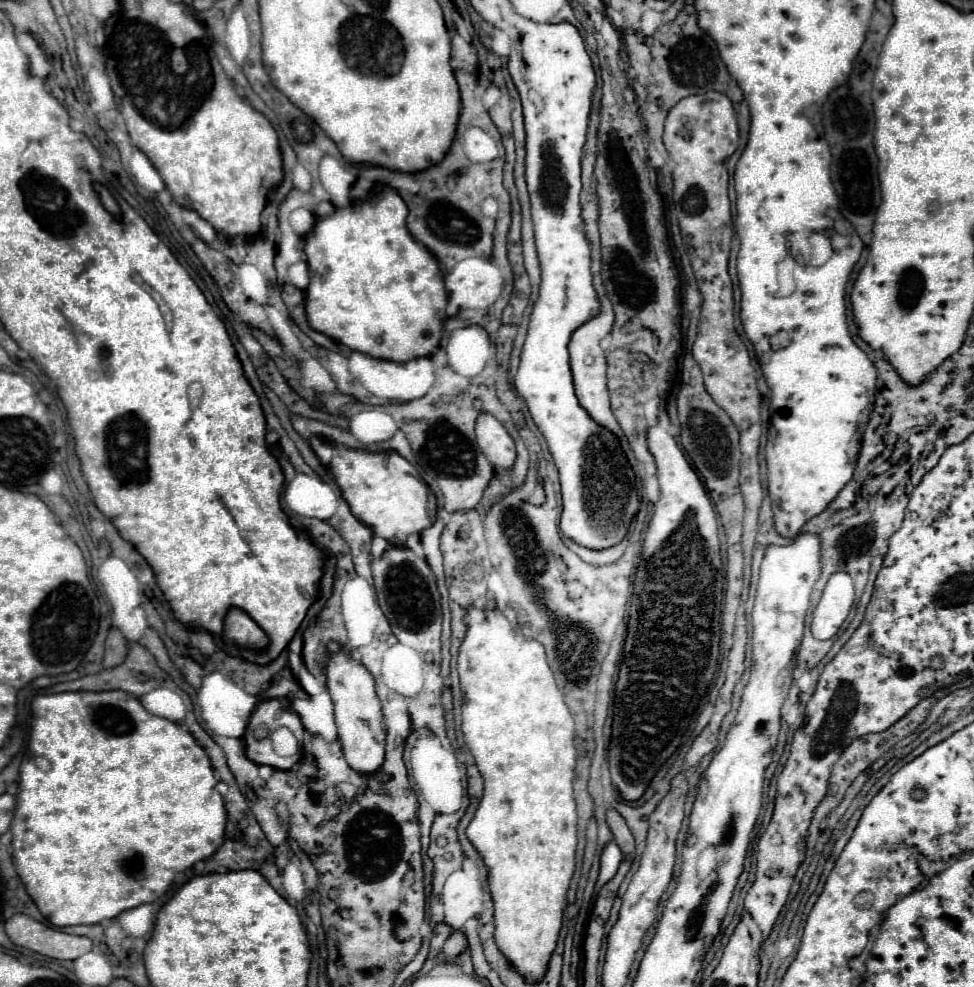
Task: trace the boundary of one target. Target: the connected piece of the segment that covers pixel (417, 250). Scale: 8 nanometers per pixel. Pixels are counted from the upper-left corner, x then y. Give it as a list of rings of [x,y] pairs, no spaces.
[[[388,188],[386,194],[382,194],[382,196],[374,198],[374,200],[366,200],[364,204],[352,206],[350,210],[336,210],[330,218],[318,218],[316,228],[314,228],[314,236],[308,236],[306,244],[304,244],[306,260],[308,260],[308,266],[310,266],[310,286],[306,290],[306,314],[308,314],[310,326],[314,330],[342,342],[350,350],[370,354],[372,358],[390,358],[392,362],[410,362],[410,358],[430,356],[440,346],[444,318],[446,318],[444,310],[446,310],[446,304],[448,304],[448,294],[444,290],[444,280],[442,280],[438,260],[422,244],[418,244],[410,236],[410,232],[406,228],[406,214],[408,214],[408,208],[406,208],[404,200],[396,194],[396,190]]]

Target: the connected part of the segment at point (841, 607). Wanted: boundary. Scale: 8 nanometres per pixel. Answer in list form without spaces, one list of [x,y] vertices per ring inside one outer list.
[[[846,572],[830,576],[818,606],[812,612],[812,634],[816,640],[828,640],[836,636],[842,622],[854,604],[854,584]]]

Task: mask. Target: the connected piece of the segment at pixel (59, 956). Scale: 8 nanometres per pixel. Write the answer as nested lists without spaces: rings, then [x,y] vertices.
[[[16,914],[6,922],[6,934],[14,944],[56,960],[76,960],[78,956],[92,950],[92,940],[86,936],[72,936],[48,928],[24,914]]]

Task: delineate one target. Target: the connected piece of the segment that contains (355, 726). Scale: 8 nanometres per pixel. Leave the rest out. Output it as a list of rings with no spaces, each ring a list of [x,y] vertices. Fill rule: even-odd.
[[[334,652],[326,664],[326,684],[334,702],[334,716],[338,726],[338,742],[346,756],[346,762],[358,774],[374,774],[384,762],[386,732],[382,722],[380,700],[374,690],[374,678],[360,666],[348,652]]]

